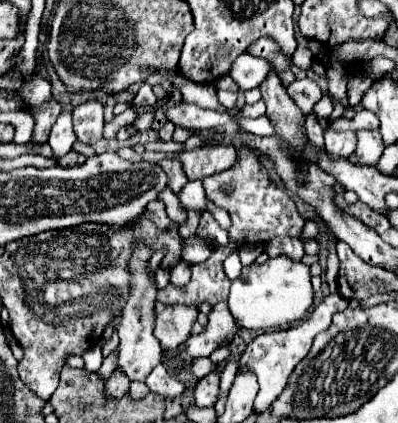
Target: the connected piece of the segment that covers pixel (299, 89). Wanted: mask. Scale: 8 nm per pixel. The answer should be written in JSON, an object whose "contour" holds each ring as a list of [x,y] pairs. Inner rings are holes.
{"contour":[[[295,79],[293,83],[291,83],[291,87],[287,87],[287,91],[291,93],[291,97],[293,97],[293,101],[299,105],[299,109],[307,115],[307,113],[311,113],[311,109],[313,109],[313,105],[321,99],[321,89],[319,89],[319,85],[315,83],[315,81],[311,81],[311,79]]]}

